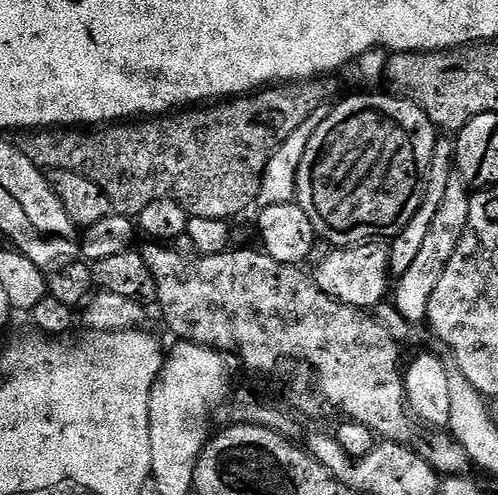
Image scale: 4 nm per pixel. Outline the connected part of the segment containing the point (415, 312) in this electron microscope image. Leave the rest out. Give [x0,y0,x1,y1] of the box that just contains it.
[394,175,471,322]

